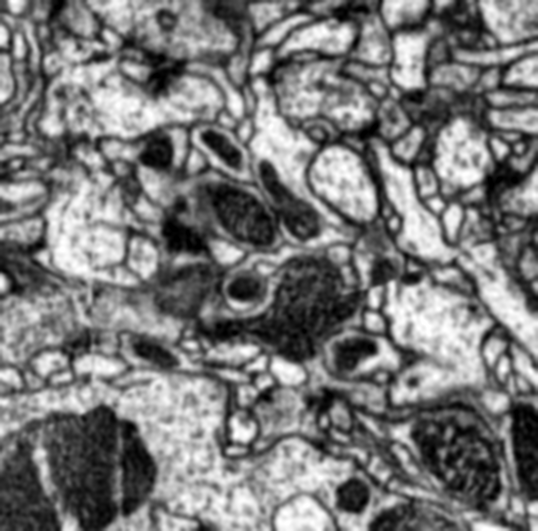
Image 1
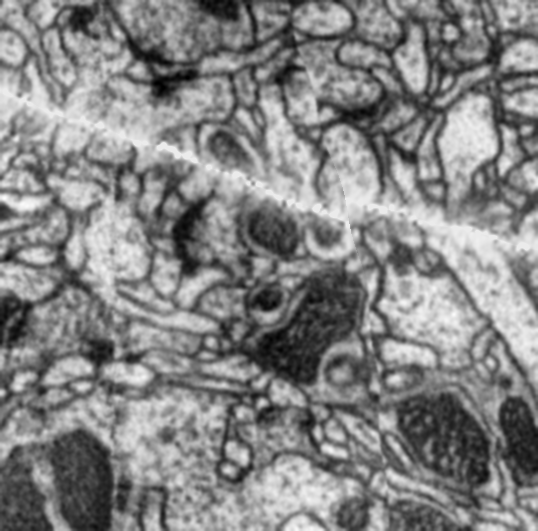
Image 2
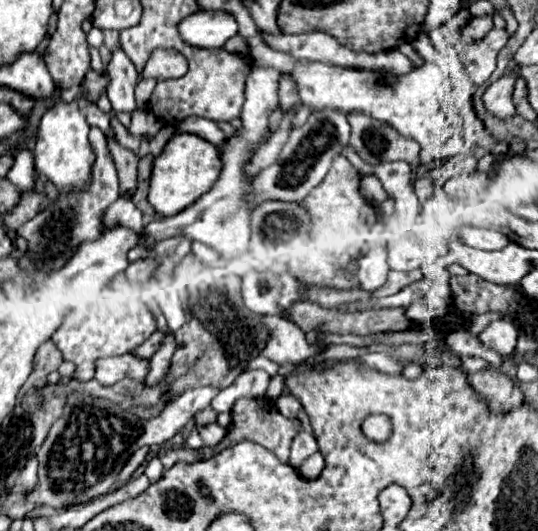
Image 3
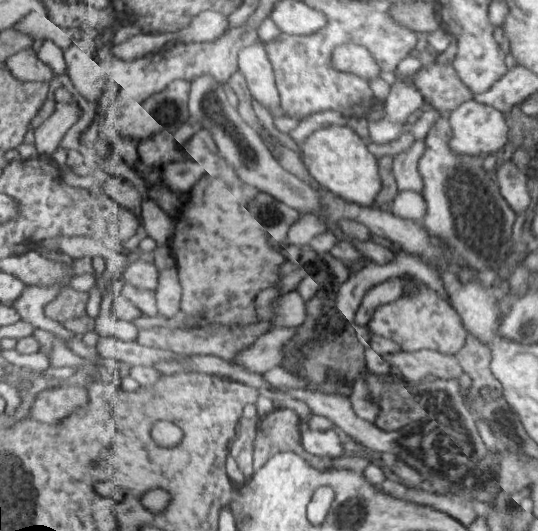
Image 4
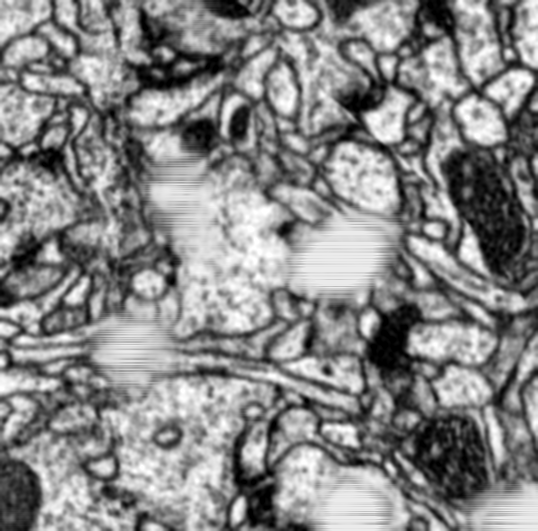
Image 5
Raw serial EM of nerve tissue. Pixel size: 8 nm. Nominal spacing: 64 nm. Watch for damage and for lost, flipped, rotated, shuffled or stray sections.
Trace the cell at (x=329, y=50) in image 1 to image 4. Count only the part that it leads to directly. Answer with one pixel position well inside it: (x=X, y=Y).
(x=291, y=16)

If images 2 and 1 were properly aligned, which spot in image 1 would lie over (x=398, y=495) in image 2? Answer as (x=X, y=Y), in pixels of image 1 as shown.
(x=407, y=501)

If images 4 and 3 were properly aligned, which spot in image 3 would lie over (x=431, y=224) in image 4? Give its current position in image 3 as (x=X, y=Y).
(x=102, y=238)

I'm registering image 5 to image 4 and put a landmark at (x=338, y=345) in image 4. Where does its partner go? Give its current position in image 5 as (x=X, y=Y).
(x=343, y=340)

